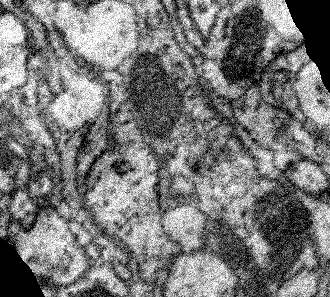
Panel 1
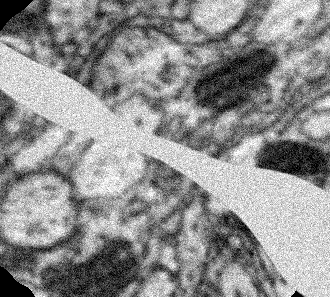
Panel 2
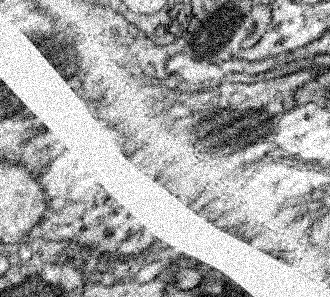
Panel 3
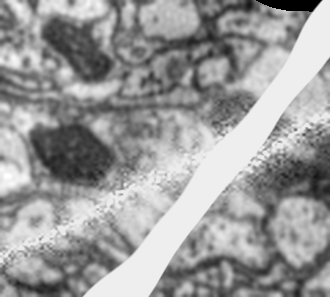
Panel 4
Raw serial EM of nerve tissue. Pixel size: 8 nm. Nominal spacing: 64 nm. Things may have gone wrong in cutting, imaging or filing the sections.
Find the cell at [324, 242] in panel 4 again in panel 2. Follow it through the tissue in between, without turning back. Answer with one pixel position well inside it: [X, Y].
[34, 218]

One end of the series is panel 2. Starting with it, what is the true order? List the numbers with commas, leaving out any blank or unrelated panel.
2, 3, 1, 4

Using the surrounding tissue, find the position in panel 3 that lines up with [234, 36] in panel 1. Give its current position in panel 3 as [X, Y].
[233, 36]

